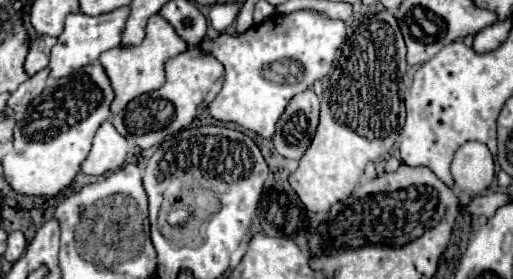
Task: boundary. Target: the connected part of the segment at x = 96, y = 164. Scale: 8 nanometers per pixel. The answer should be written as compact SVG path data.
M110 121L102 123L88 159L82 165L82 173L88 175L104 175L108 171L116 171L124 165L128 153L128 139L122 137Z

